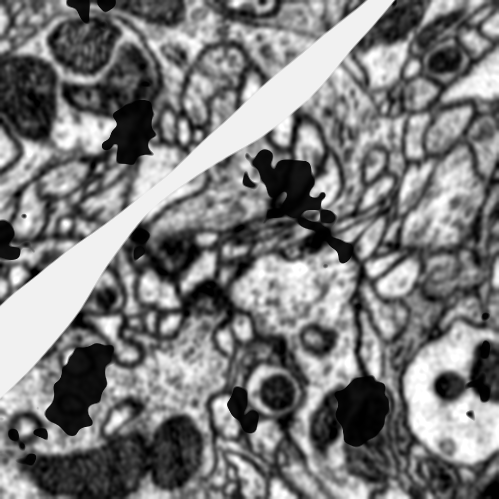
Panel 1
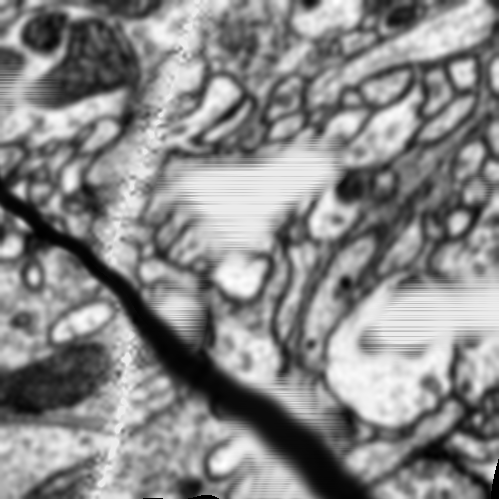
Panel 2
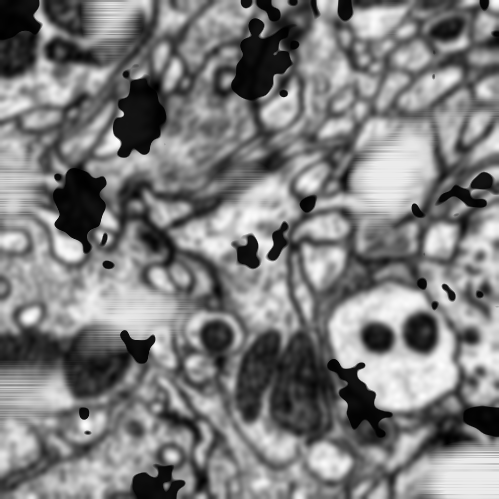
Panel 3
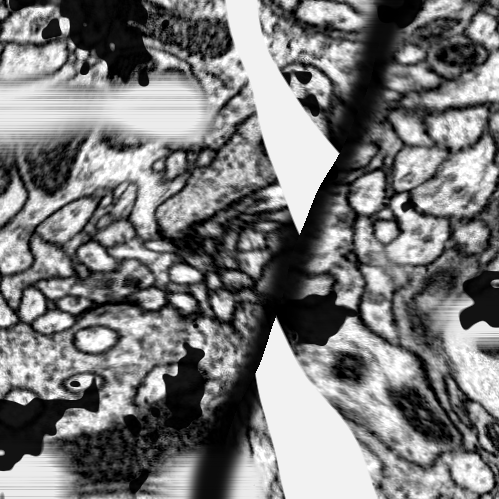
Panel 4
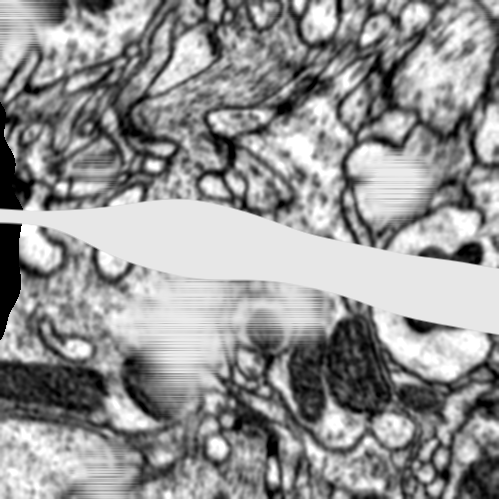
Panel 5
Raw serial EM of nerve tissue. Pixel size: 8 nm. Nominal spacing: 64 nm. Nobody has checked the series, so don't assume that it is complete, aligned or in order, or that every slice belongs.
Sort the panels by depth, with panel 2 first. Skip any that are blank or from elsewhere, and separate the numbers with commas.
2, 4, 1, 3, 5

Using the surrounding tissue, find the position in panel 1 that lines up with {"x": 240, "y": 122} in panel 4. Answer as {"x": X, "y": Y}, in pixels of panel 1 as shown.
{"x": 213, "y": 101}

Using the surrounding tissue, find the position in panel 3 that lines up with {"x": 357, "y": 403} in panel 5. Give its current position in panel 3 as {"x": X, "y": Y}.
{"x": 295, "y": 428}

